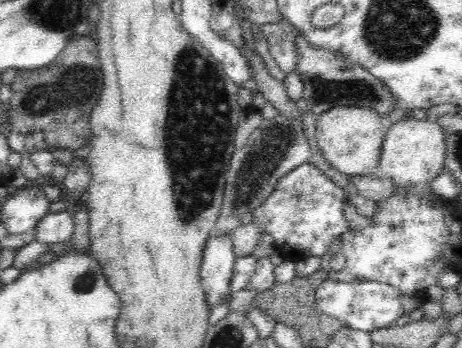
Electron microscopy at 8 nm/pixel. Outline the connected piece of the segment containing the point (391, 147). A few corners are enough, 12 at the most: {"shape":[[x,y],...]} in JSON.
{"shape":[[435,118],[389,125],[376,176],[430,185],[446,138]]}

